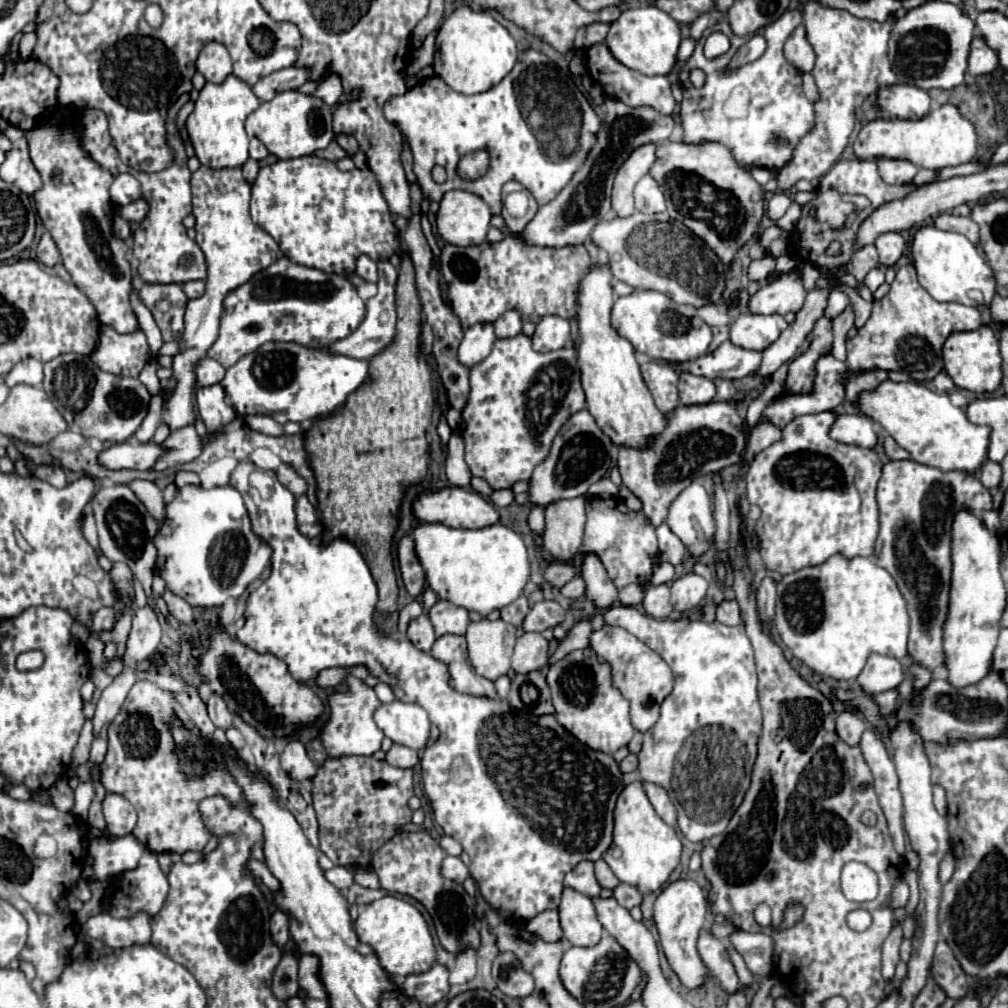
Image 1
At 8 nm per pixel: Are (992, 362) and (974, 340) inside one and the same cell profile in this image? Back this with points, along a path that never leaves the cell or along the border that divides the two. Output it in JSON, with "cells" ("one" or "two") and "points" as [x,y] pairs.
{"cells":"one","points":[[985,361],[966,344]]}

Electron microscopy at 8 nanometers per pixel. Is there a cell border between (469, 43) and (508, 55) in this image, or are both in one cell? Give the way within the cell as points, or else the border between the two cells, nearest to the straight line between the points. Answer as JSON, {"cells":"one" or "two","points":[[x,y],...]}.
{"cells":"one","points":[[471,45]]}

